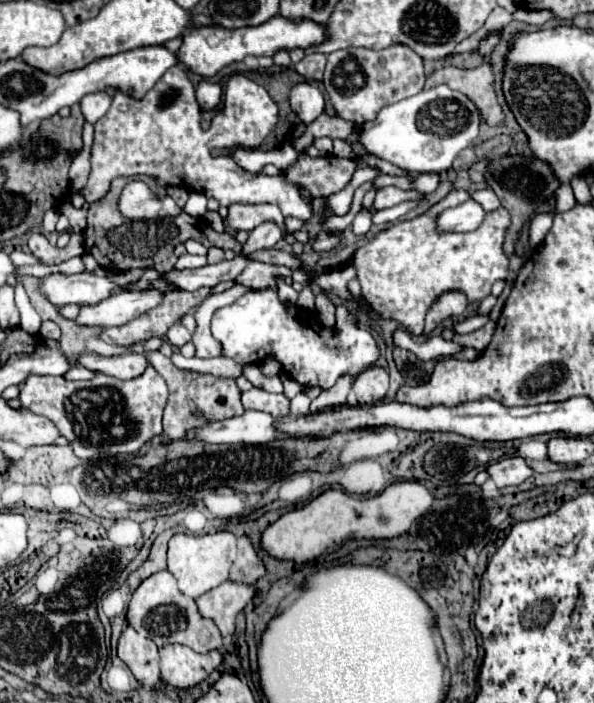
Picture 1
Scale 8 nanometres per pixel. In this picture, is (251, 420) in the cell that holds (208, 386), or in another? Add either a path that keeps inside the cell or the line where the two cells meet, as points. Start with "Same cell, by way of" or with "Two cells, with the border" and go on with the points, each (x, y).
Two cells, with the border (184, 440), (190, 430), (206, 426), (208, 422), (219, 422), (223, 419), (243, 415), (246, 410)

